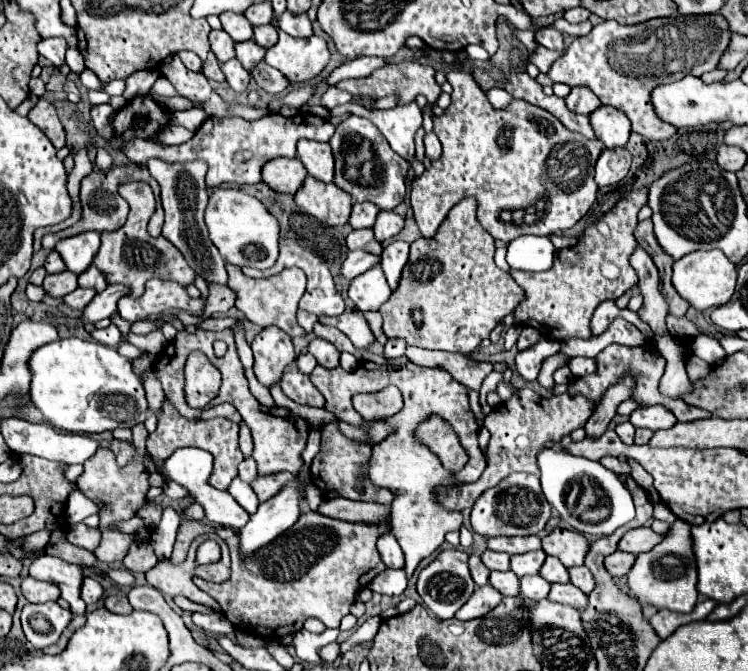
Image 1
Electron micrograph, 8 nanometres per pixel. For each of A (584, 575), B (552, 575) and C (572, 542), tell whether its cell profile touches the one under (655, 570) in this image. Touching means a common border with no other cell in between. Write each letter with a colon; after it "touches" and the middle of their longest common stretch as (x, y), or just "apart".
A: apart
B: apart
C: apart

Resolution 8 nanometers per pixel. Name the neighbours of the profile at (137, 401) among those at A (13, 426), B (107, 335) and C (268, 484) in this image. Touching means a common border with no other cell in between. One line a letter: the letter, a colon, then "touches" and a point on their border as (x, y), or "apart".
A: touches (53, 426)
B: touches (104, 343)
C: apart

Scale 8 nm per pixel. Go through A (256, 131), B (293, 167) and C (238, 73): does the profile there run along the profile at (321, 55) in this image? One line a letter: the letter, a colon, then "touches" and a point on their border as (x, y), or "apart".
A: apart
B: apart
C: apart

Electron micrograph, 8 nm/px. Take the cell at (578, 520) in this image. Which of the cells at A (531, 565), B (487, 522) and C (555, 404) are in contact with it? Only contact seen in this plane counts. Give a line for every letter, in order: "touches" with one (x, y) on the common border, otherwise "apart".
A: apart
B: touches (544, 493)
C: touches (537, 460)

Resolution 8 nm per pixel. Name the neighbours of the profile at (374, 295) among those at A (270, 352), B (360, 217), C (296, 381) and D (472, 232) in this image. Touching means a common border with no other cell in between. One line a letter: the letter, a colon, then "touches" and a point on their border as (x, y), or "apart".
A: apart
B: apart
C: apart
D: touches (385, 302)

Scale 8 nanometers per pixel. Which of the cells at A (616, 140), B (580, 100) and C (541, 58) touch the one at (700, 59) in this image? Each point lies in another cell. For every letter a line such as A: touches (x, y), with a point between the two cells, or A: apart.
A: touches (620, 110)
B: touches (590, 90)
C: touches (557, 60)

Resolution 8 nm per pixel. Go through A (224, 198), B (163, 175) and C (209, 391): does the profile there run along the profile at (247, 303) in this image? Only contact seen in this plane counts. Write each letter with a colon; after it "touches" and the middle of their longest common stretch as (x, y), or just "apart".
A: touches (232, 264)
B: touches (226, 272)
C: apart

